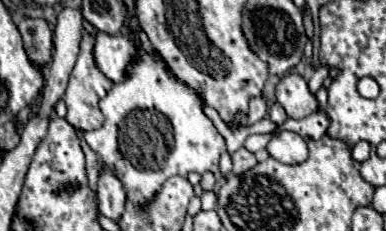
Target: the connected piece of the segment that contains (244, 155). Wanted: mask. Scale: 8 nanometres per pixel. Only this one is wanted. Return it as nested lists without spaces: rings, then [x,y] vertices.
[[[245,147],[235,151],[231,159],[233,159],[233,173],[235,175],[241,175],[241,173],[245,173],[245,171],[249,171],[249,169],[253,169],[257,165],[255,155],[251,151],[247,151]]]

